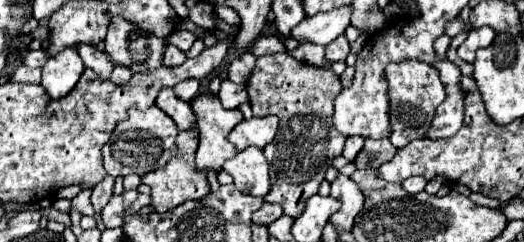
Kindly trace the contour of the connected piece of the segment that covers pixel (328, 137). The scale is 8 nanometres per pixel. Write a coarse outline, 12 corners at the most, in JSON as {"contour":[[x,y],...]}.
{"contour":[[289,53],[259,57],[253,115],[279,117],[263,149],[271,189],[295,219],[345,135],[341,81]]}

